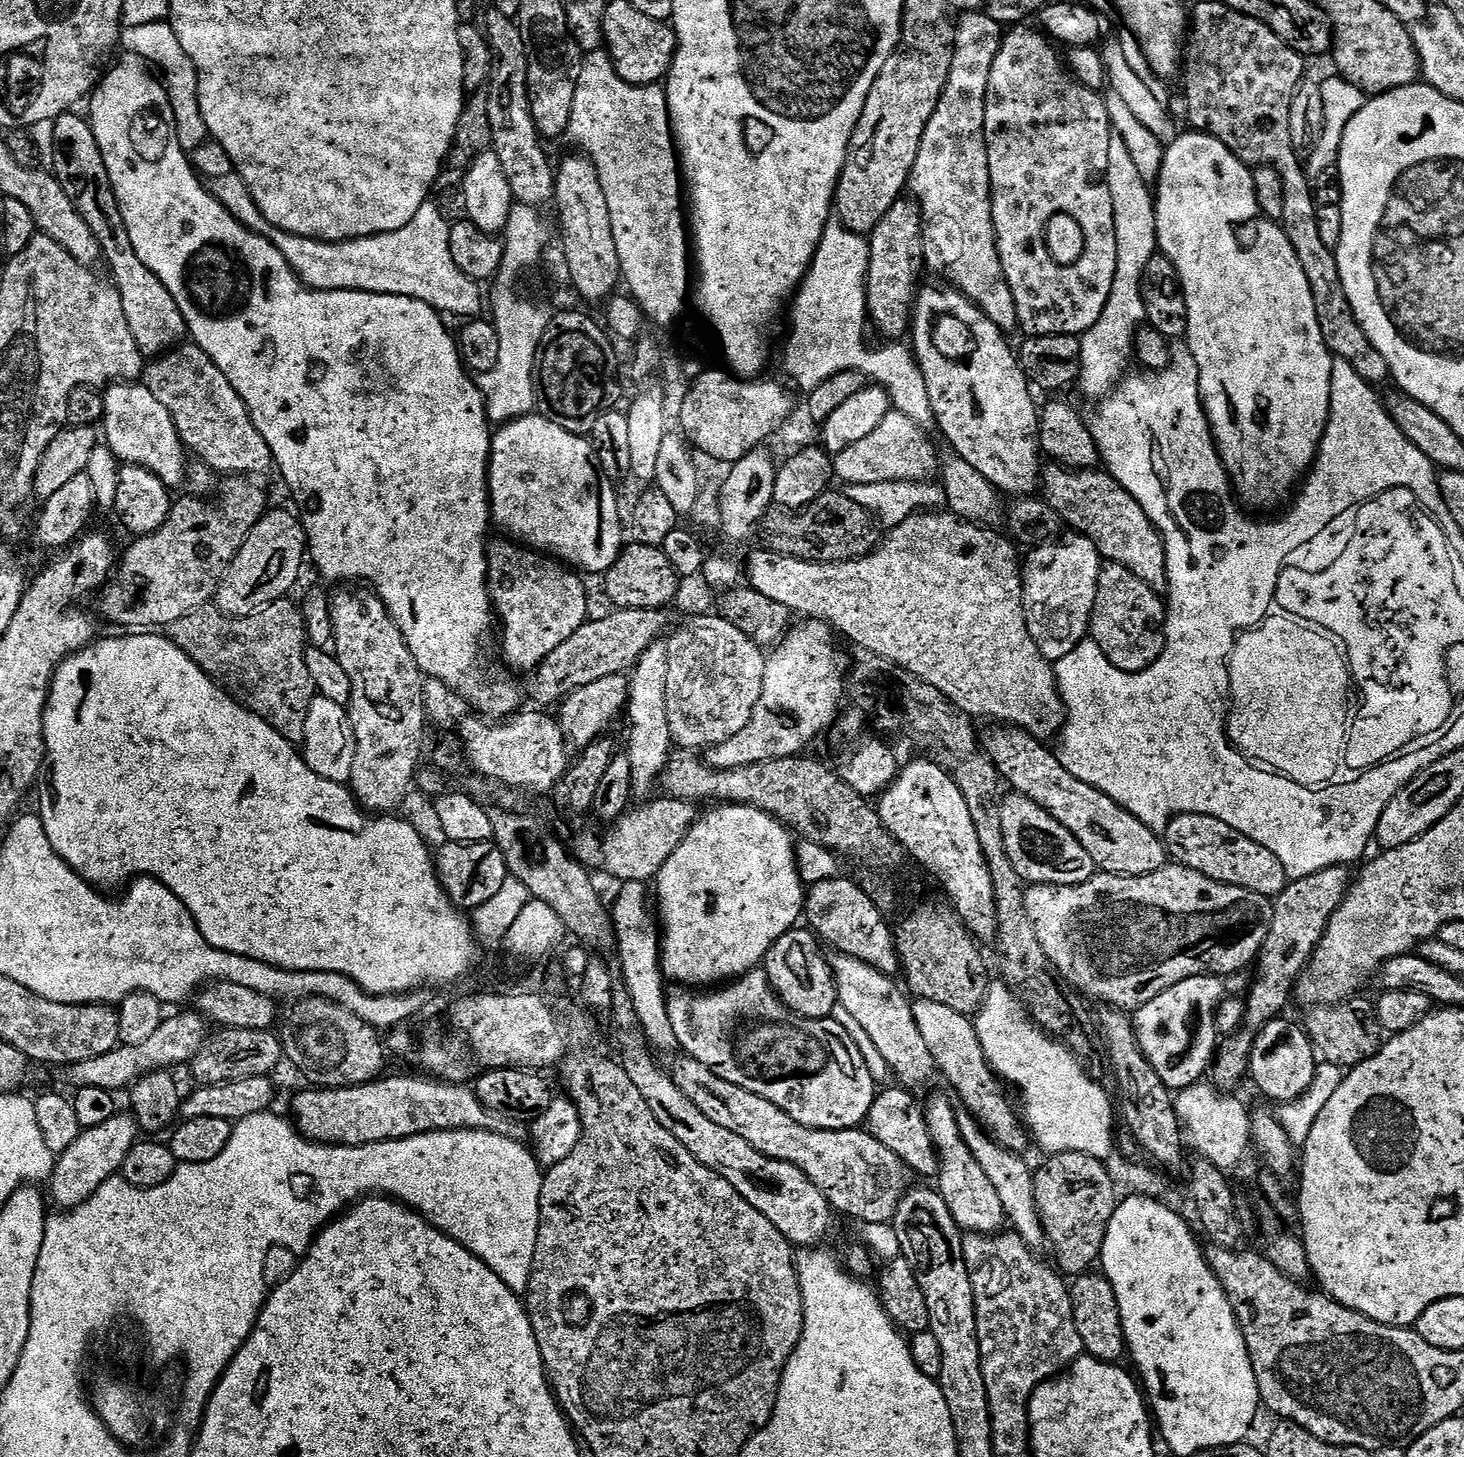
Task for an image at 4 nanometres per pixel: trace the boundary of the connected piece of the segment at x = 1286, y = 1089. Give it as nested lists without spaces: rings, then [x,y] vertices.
[[[1285,1018],[1269,1020],[1259,1032],[1252,1044],[1252,1063],[1250,1065],[1250,1080],[1260,1087],[1260,1092],[1277,1105],[1289,1103],[1307,1093],[1307,1088],[1314,1081],[1318,1063],[1318,1053],[1308,1039],[1308,1033],[1303,1027],[1291,1024]]]

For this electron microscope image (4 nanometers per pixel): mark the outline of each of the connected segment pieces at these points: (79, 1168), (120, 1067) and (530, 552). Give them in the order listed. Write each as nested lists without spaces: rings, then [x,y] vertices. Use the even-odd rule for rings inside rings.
[[[115,1114],[108,1118],[106,1122],[93,1128],[86,1128],[81,1131],[80,1137],[74,1142],[74,1146],[70,1146],[70,1150],[59,1153],[56,1161],[56,1169],[52,1171],[50,1177],[50,1185],[52,1184],[52,1196],[50,1192],[50,1200],[57,1204],[57,1209],[67,1210],[69,1208],[77,1208],[82,1202],[86,1202],[86,1198],[90,1198],[94,1194],[94,1190],[98,1190],[98,1186],[102,1186],[102,1182],[106,1182],[111,1176],[119,1173],[122,1162],[126,1160],[126,1154],[130,1154],[130,1150],[138,1143],[138,1125],[135,1116],[131,1114]]]
[[[189,1010],[181,1016],[169,1015],[162,1022],[162,1026],[158,1026],[158,1031],[148,1041],[142,1042],[142,1046],[120,1044],[110,1054],[102,1054],[102,1058],[90,1058],[86,1062],[67,1065],[68,1080],[76,1090],[82,1087],[100,1087],[116,1094],[119,1093],[119,1088],[131,1089],[132,1085],[148,1072],[172,1070],[175,1069],[175,1064],[187,1065],[196,1057],[209,1035],[209,1025],[197,1011]]]
[[[499,539],[487,545],[488,598],[498,621],[498,640],[500,636],[500,648],[504,651],[503,663],[509,669],[517,668],[518,671],[528,674],[553,650],[558,650],[558,646],[562,646],[562,642],[566,642],[566,638],[570,638],[570,634],[574,634],[574,630],[578,630],[589,619],[588,592],[579,580],[581,577],[561,561],[543,552],[521,546],[511,539]]]

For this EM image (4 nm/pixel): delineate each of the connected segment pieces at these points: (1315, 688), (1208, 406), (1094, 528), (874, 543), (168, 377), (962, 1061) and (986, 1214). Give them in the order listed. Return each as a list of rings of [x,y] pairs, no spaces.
[[[1262,614],[1256,622],[1250,624],[1248,632],[1244,632],[1240,638],[1228,644],[1228,739],[1249,760],[1280,772],[1281,777],[1301,783],[1304,788],[1316,788],[1319,784],[1327,784],[1329,776],[1335,771],[1343,743],[1345,720],[1349,712],[1352,712],[1352,696],[1346,696],[1346,672],[1334,644],[1328,644],[1316,634],[1294,626],[1287,618],[1269,618]]]
[[[1181,131],[1176,139],[1165,147],[1160,177],[1154,185],[1156,243],[1162,255],[1178,270],[1180,291],[1186,298],[1188,311],[1186,343],[1190,354],[1194,354],[1196,386],[1200,389],[1200,401],[1204,404],[1208,425],[1212,428],[1216,453],[1220,456],[1225,471],[1228,472],[1235,499],[1245,509],[1280,507],[1283,509],[1293,499],[1304,477],[1311,472],[1312,463],[1316,460],[1320,449],[1320,439],[1324,437],[1330,414],[1330,382],[1334,357],[1324,345],[1322,329],[1318,326],[1318,314],[1314,314],[1314,294],[1310,294],[1310,282],[1306,282],[1306,274],[1298,262],[1298,254],[1294,254],[1294,246],[1290,246],[1290,238],[1286,238],[1283,227],[1277,221],[1269,220],[1260,213],[1252,177],[1253,169],[1241,162],[1226,146],[1222,146],[1218,138],[1207,136],[1204,132],[1187,131]]]
[[[1052,462],[1043,469],[1039,487],[1050,510],[1054,510],[1054,514],[1058,514],[1073,533],[1092,540],[1107,563],[1130,570],[1130,574],[1146,582],[1150,590],[1167,593],[1164,540],[1142,506],[1138,506],[1135,498],[1110,473],[1091,468],[1073,470]]]
[[[829,490],[803,512],[769,511],[758,525],[758,540],[769,552],[809,560],[815,564],[840,564],[843,560],[860,560],[881,543],[882,536],[874,517],[862,506],[850,502],[843,491]]]
[[[185,343],[155,357],[145,367],[142,382],[170,410],[180,441],[199,463],[210,466],[217,474],[228,472],[224,474],[232,478],[261,478],[273,471],[270,446],[258,434],[238,390],[230,386],[230,378],[195,343]]]
[[[916,1000],[912,1006],[914,1022],[918,1022],[918,1031],[936,1063],[937,1073],[948,1079],[950,1087],[956,1091],[958,1099],[964,1103],[963,1111],[971,1116],[1001,1148],[1010,1152],[1023,1153],[1030,1144],[1030,1136],[1022,1123],[1021,1117],[1012,1109],[1008,1101],[1005,1085],[988,1066],[988,1059],[978,1042],[976,1025],[965,1013],[950,1010],[950,1006],[938,1006],[938,1002]]]
[[[932,1100],[926,1111],[926,1125],[931,1144],[936,1148],[938,1191],[956,1225],[968,1234],[999,1233],[1006,1224],[1002,1198],[998,1198],[998,1190],[994,1190],[990,1178],[986,1178],[986,1170],[982,1170],[974,1154],[970,1154],[970,1146],[966,1146],[960,1133],[957,1112],[944,1100]]]

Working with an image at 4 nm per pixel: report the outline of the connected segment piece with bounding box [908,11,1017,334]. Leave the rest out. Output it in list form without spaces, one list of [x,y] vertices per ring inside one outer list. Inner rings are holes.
[[[983,11],[963,13],[955,21],[954,24],[954,47],[952,49],[952,65],[950,66],[950,74],[946,78],[946,86],[940,95],[938,106],[934,110],[934,114],[930,118],[930,122],[926,126],[926,134],[922,134],[922,146],[918,146],[918,158],[915,159],[914,170],[911,171],[909,180],[909,191],[920,205],[921,216],[924,220],[923,224],[923,246],[924,246],[924,261],[925,267],[942,276],[951,287],[963,293],[976,307],[981,308],[988,315],[990,322],[1004,334],[1008,334],[1011,328],[1017,327],[1016,322],[1016,307],[1014,306],[1014,298],[1008,289],[1006,282],[1006,274],[1002,270],[1001,260],[998,258],[998,250],[996,244],[996,235],[994,234],[993,226],[993,210],[992,210],[992,189],[989,182],[989,154],[988,143],[984,137],[984,123],[986,122],[986,90],[990,82],[990,66],[994,66],[994,58],[1000,49],[1000,41],[1002,39],[1002,25],[994,22],[994,18],[990,18]]]

